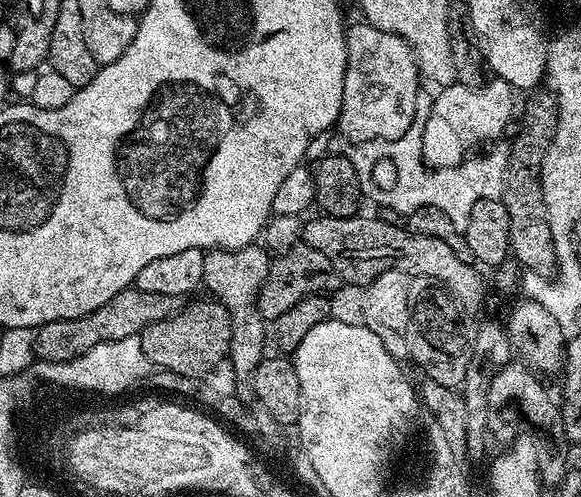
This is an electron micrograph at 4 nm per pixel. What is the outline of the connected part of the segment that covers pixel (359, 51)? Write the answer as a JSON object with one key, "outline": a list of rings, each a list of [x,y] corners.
{"outline":[[[366,22],[358,23],[346,29],[347,65],[337,132],[352,145],[365,144],[370,140],[396,140],[406,135],[411,126],[416,123],[415,107],[419,104],[421,73],[413,50],[401,37],[397,34],[389,34]]]}

